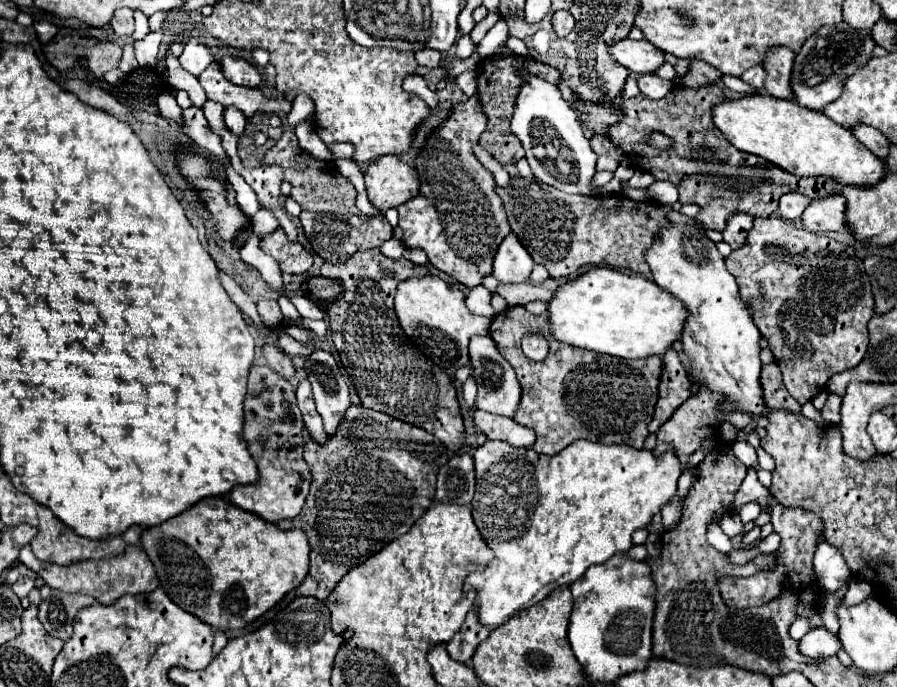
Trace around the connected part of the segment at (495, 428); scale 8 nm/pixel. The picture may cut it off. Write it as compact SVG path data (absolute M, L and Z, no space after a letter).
M475 411L473 423L489 437L489 439L501 439L511 443L513 447L531 447L535 443L533 429L519 425L517 421L501 415L493 415L487 411Z

